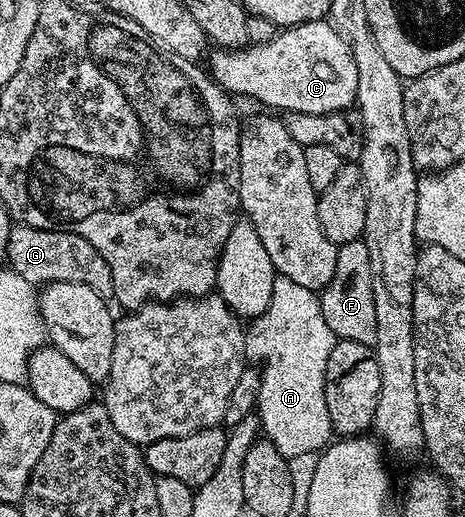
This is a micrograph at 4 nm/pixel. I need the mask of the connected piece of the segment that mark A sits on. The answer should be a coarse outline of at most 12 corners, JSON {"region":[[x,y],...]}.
{"region":[[277,275],[248,324],[260,430],[296,461],[335,435],[318,292]]}

